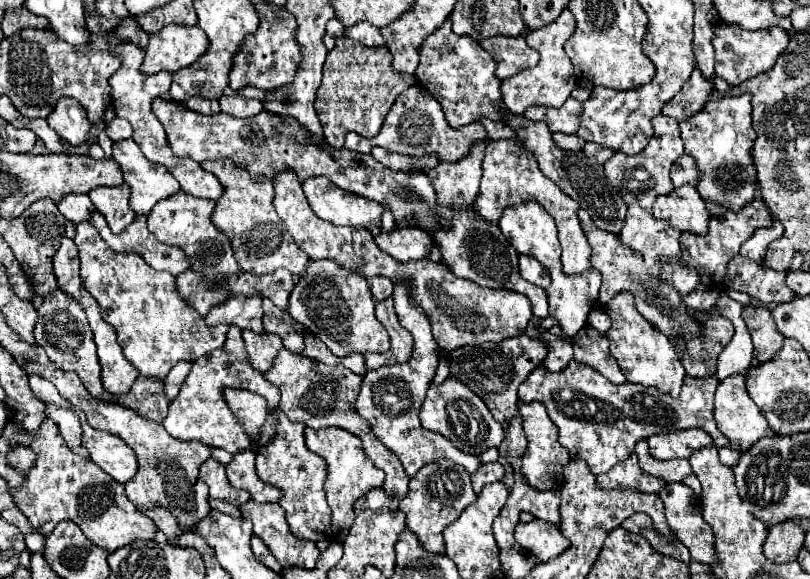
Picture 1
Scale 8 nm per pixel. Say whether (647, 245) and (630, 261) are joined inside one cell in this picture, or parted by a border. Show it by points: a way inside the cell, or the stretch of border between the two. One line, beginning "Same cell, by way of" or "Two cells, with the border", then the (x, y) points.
Two cells, with the border (618, 236), (619, 241), (624, 246), (641, 253), (645, 263), (649, 266), (652, 276), (658, 276), (660, 280), (672, 283), (683, 298)

